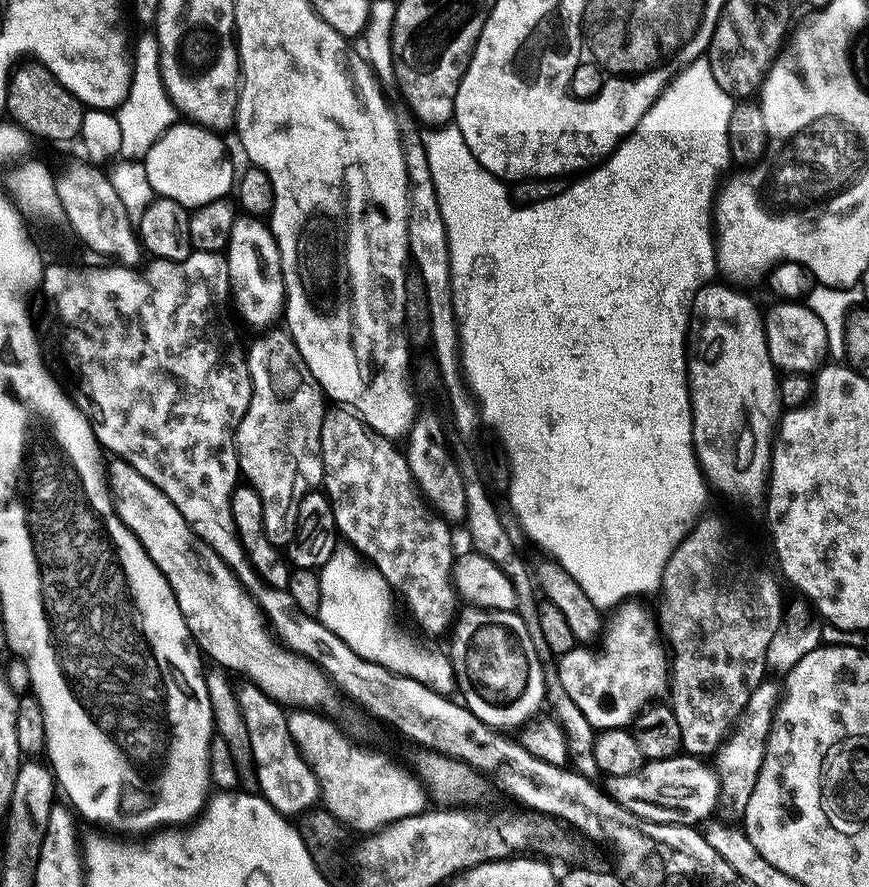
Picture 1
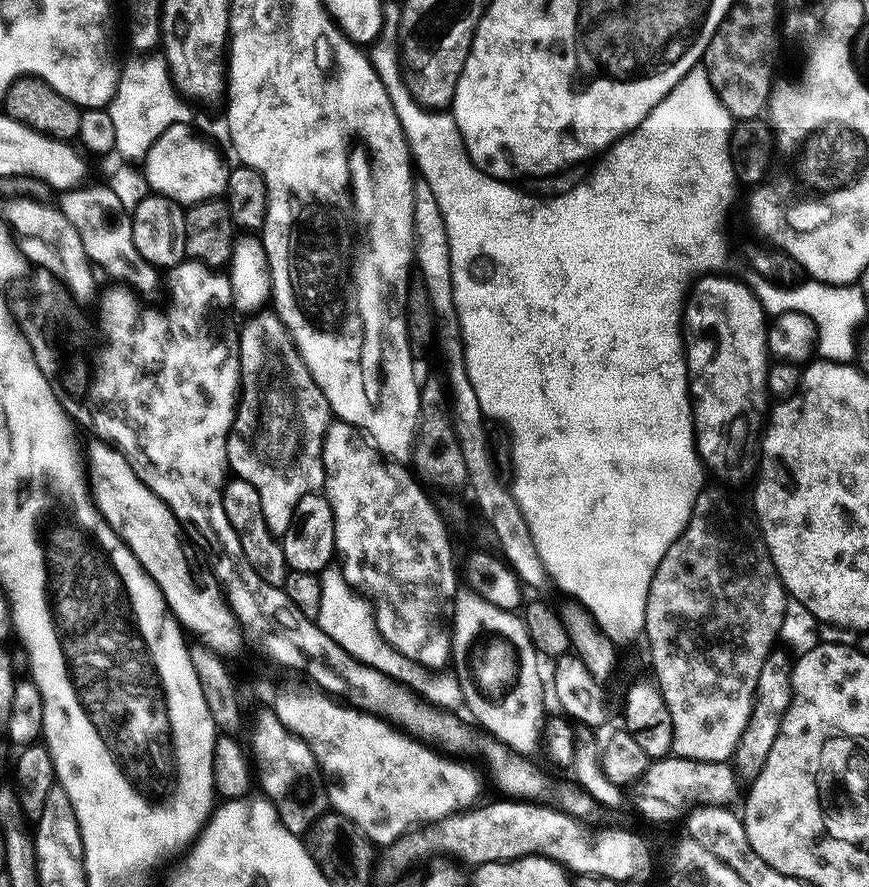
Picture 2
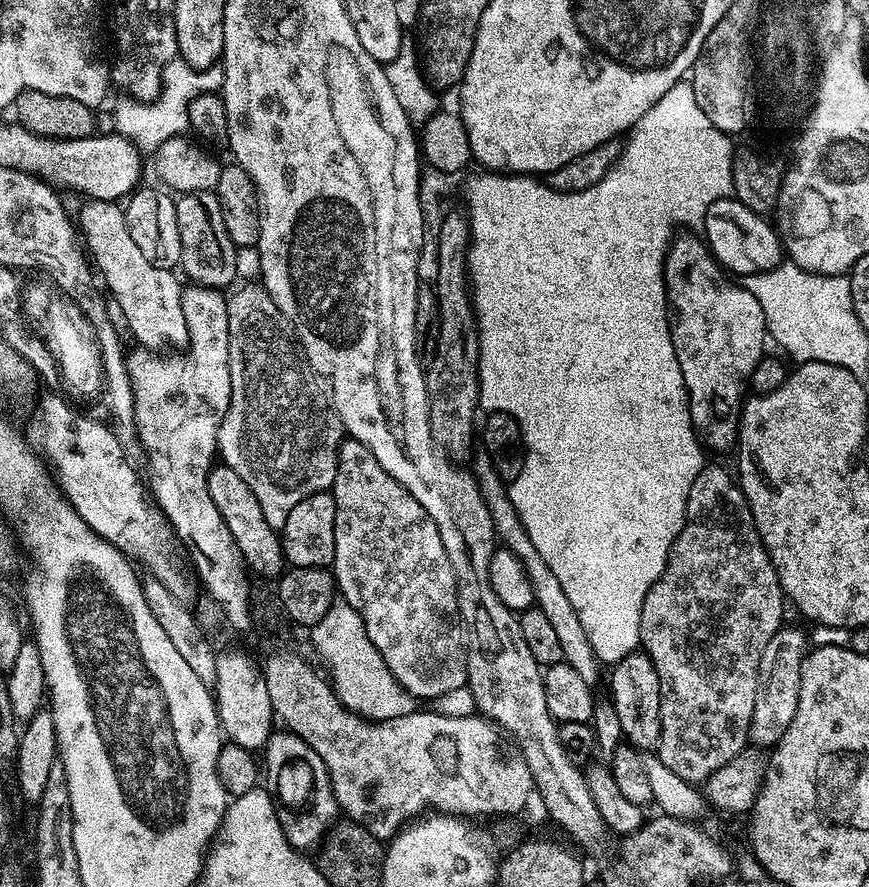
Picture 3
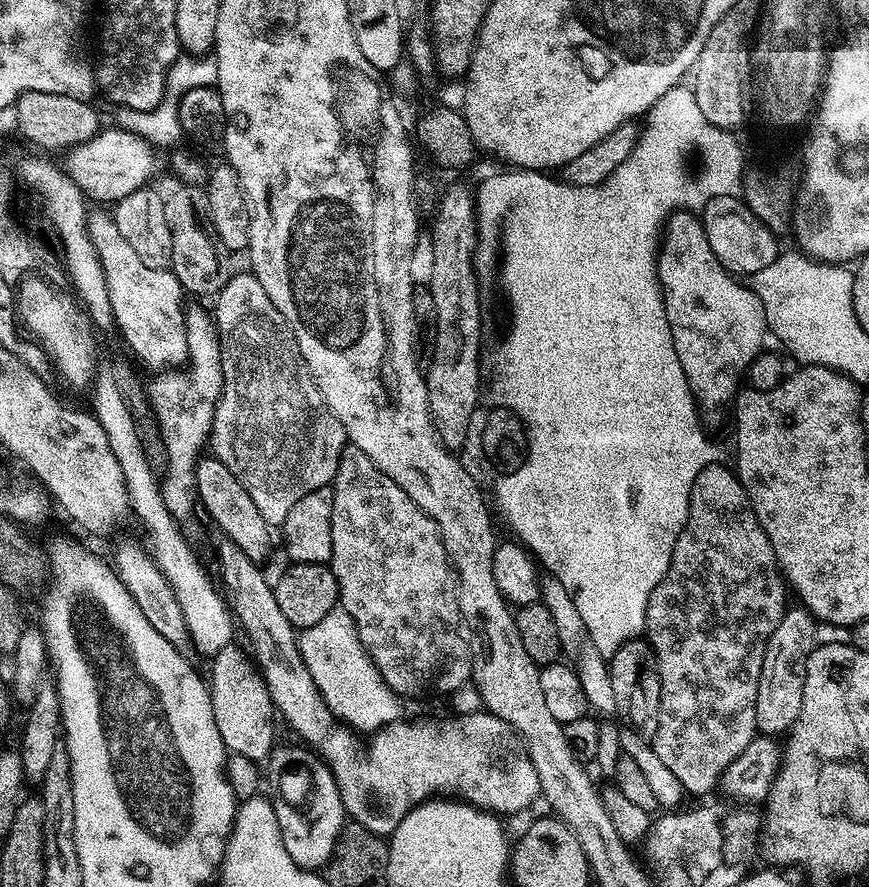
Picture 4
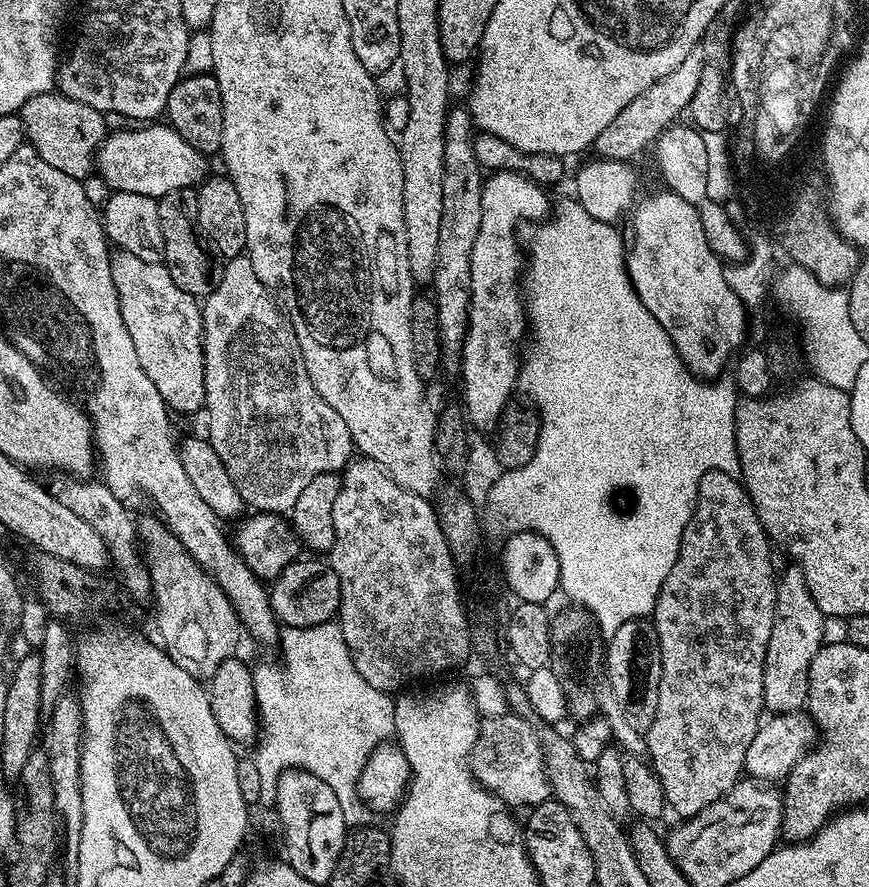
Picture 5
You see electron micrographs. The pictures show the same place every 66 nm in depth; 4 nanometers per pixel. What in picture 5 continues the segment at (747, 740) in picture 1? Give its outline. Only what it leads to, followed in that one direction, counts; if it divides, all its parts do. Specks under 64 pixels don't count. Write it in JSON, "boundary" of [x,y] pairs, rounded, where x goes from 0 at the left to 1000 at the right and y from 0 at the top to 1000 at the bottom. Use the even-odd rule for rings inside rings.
{"boundary":[[[908,635],[908,640],[896,646],[893,656],[891,706],[886,706],[886,724],[877,755],[877,787],[885,804],[919,803],[929,795],[932,746],[937,746],[937,737],[941,737],[948,726],[948,697],[941,679],[937,679],[937,670],[932,670],[932,661],[928,661],[928,649],[916,635]]]}

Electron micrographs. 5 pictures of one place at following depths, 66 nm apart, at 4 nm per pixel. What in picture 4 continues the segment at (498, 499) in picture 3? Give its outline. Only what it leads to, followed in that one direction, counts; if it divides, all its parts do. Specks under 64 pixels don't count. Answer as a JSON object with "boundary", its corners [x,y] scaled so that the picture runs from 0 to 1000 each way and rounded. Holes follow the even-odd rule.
{"boundary":[[[638,652],[632,653],[623,664],[623,675],[626,682],[633,688],[634,697],[642,711],[642,722],[646,738],[652,744],[663,762],[666,764],[671,776],[673,793],[690,805],[692,808],[702,809],[710,804],[710,791],[708,790],[707,776],[703,772],[699,743],[688,728],[684,727],[682,720],[678,718],[674,703],[670,699],[659,674],[646,657]]]}

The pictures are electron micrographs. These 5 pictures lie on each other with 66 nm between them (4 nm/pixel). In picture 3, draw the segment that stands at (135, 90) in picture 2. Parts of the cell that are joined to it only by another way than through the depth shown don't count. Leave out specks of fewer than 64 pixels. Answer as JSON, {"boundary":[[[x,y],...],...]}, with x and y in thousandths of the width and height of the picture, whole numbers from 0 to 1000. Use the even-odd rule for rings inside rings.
{"boundary":[[[206,65],[197,68],[186,79],[186,83],[184,85],[184,104],[178,113],[175,113],[171,117],[166,117],[161,113],[153,113],[151,110],[139,112],[139,117],[135,120],[133,127],[129,131],[130,138],[133,139],[132,148],[148,158],[163,174],[175,174],[192,157],[200,156],[217,148],[216,116],[232,104],[249,104],[257,96],[257,92],[258,82],[252,76],[245,74],[227,79],[216,76]]]}

